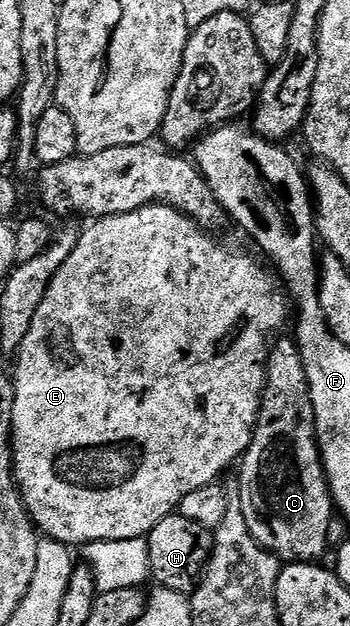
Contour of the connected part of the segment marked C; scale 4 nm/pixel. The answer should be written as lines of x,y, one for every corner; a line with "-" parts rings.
277,339
268,350
264,396
260,400
260,417
256,419
256,429
252,431
250,446
244,452
238,464
238,469
240,468
240,497
238,497
238,503
242,514
246,518
246,526
250,526
250,534
268,552
279,556
281,561
284,562
316,562
321,559
319,556
328,548
328,531
332,528
332,512
334,516
332,491
328,485
328,475
324,469
324,459
320,453
320,443
316,437
316,415
310,398
310,382
306,378
306,366
302,366
300,348
296,345
295,339
279,340

